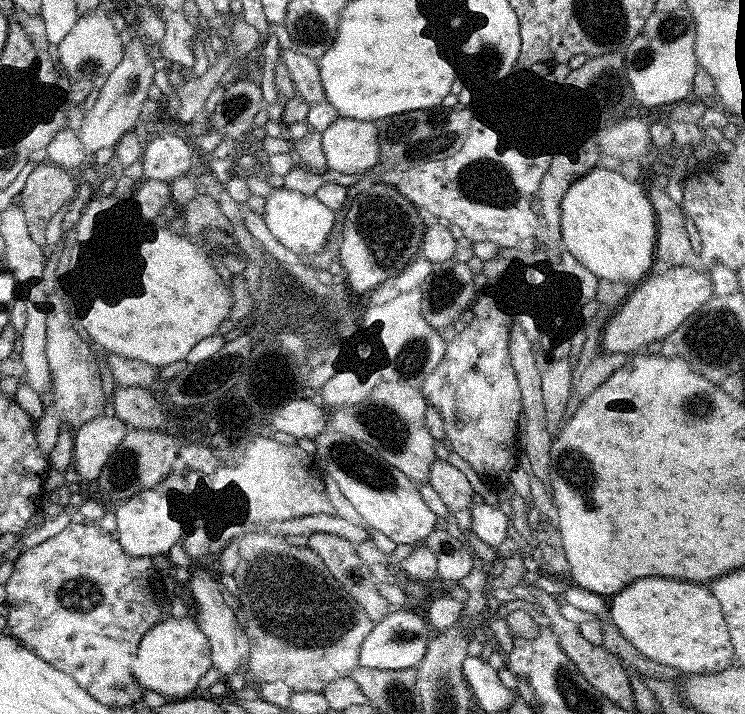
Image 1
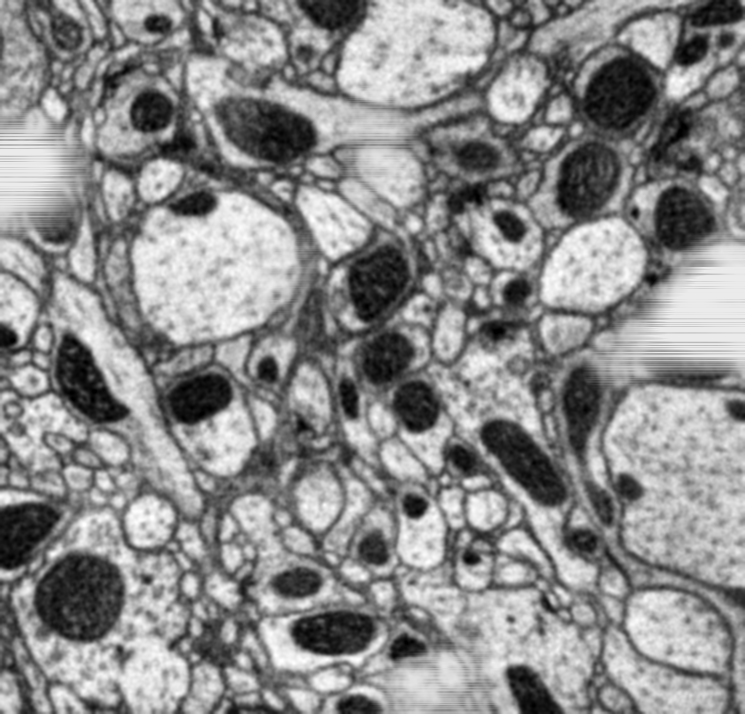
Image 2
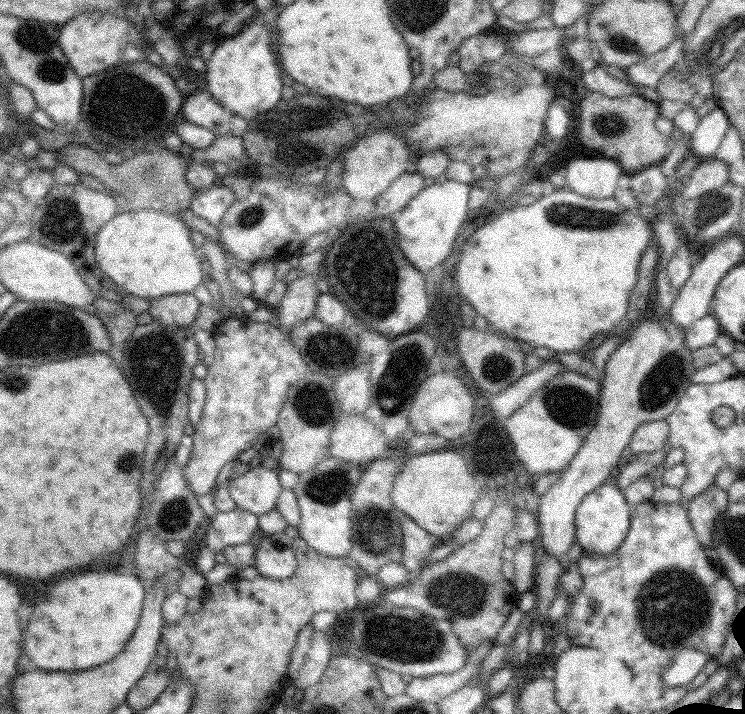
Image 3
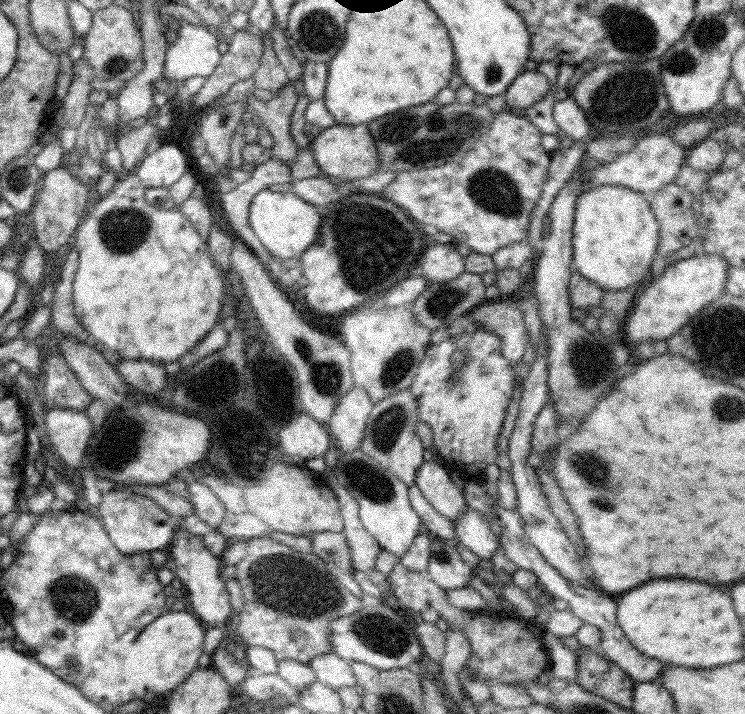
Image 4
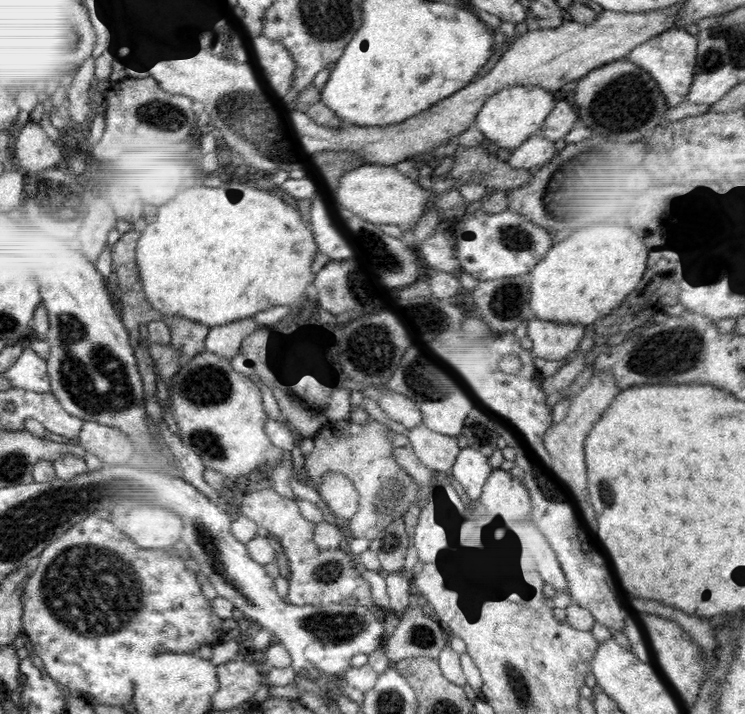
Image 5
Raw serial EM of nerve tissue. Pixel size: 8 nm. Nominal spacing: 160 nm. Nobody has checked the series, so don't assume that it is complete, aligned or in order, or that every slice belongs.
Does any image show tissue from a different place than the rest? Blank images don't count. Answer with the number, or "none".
none

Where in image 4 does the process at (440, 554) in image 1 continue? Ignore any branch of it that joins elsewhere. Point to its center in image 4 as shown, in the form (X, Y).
(448, 569)

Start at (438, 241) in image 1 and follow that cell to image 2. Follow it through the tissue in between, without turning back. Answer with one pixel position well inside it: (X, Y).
(450, 335)

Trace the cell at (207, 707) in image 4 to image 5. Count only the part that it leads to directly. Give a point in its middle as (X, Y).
(240, 680)

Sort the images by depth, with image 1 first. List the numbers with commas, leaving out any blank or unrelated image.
1, 4, 3, 2, 5

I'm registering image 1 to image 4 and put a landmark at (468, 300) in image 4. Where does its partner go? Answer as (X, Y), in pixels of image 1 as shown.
(469, 289)

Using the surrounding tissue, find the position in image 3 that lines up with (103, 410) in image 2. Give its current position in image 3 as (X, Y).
(649, 403)

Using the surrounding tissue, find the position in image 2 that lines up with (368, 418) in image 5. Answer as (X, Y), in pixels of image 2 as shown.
(359, 437)

